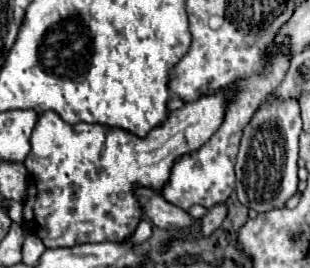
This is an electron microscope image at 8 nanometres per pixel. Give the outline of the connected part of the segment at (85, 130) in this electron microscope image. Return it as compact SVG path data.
M219 88L211 94L187 102L183 108L169 114L167 122L151 130L145 138L137 138L125 130L101 126L101 124L67 124L59 114L47 112L39 116L31 134L31 152L25 158L27 168L27 196L23 202L23 224L31 234L37 234L47 248L69 248L93 242L121 242L125 240L143 216L143 208L135 190L145 186L153 192L163 192L169 182L173 162L185 154L197 152L223 124L225 104L235 94L233 88Z

